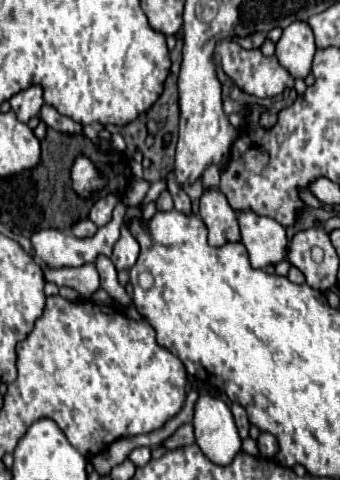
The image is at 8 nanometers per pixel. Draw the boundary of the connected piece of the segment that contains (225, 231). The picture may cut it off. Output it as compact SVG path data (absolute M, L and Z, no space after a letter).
M208 189L200 199L200 217L208 227L208 243L214 247L222 247L224 243L236 243L240 241L240 225L238 215L226 201L226 197L218 189Z

